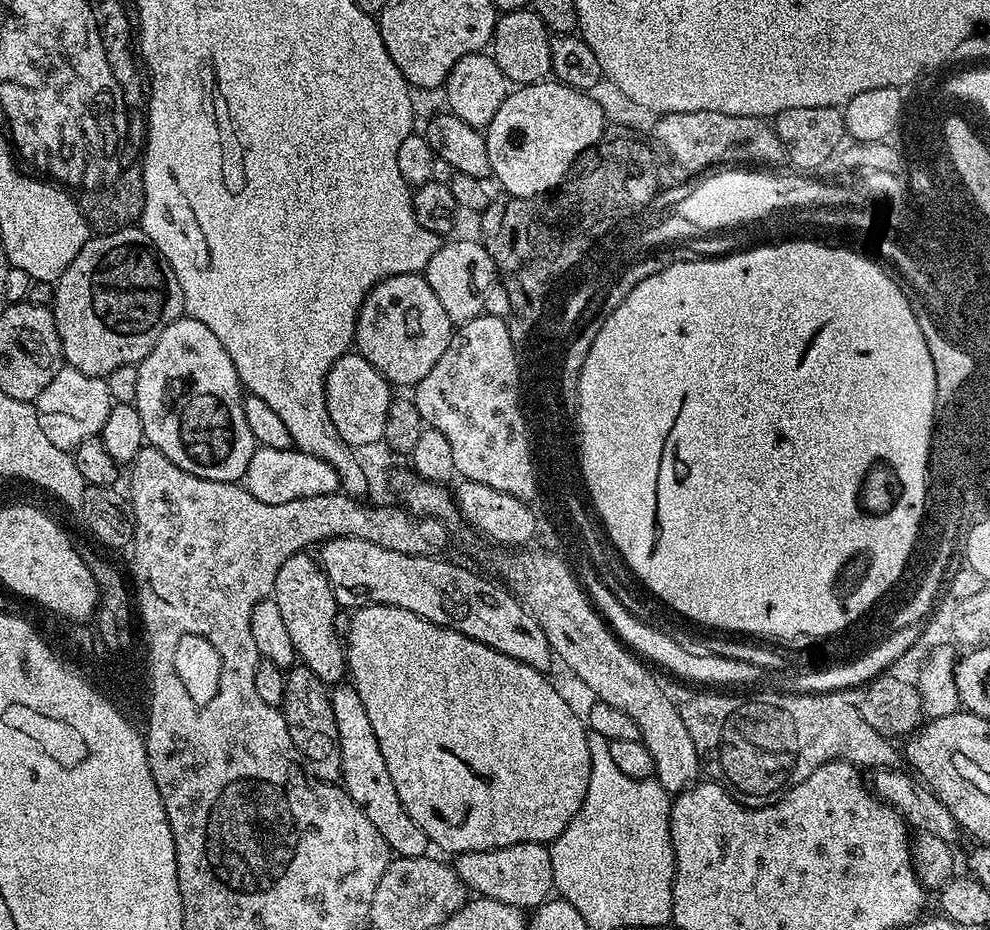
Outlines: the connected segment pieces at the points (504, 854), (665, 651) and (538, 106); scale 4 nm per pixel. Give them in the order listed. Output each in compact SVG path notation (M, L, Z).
M515 844L488 852L462 852L455 857L454 867L469 893L494 898L521 910L539 908L554 892L550 854L543 844Z
M603 582L587 585L586 591L592 603L595 604L597 612L604 617L608 627L616 633L620 643L631 649L637 657L647 661L649 665L657 664L658 667L665 668L666 671L673 672L674 675L681 676L684 680L693 680L696 683L693 685L696 686L716 686L712 684L723 682L724 675L730 670L727 663L718 664L710 659L695 658L689 651L682 648L675 635L667 636L666 633L651 628L647 619L640 619L628 612L626 607L622 606L622 602L615 597L614 593Z
M555 78L513 87L486 129L484 141L490 154L491 175L496 176L509 197L535 197L551 193L567 178L579 156L603 137L605 127L603 108L592 94L579 92L577 88L561 84Z

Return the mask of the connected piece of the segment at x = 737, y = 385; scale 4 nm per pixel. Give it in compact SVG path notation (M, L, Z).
M784 240L781 244L764 244L761 248L748 248L733 256L720 256L717 260L699 258L694 262L666 264L665 268L657 267L654 274L638 282L638 286L626 294L618 310L606 318L602 330L598 330L598 338L594 338L594 346L590 346L592 356L588 356L588 368L585 369L584 436L588 480L592 480L592 492L596 492L596 504L600 504L604 520L608 520L608 528L612 528L610 536L616 536L614 544L624 548L619 557L648 592L652 591L662 603L669 604L688 620L697 620L712 628L725 628L728 632L753 632L756 636L811 638L824 632L832 633L832 628L846 626L847 620L852 620L892 581L892 576L900 572L900 564L904 563L905 553L916 532L920 496L924 496L924 448L928 448L928 423L932 420L932 360L928 360L928 348L924 348L924 340L920 340L920 328L916 328L916 320L912 320L904 296L896 292L897 281L888 277L889 273L879 263L876 265L870 257L848 248L831 248L816 240Z

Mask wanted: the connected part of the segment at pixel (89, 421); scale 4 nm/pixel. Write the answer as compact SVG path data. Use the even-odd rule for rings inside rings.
M65 366L58 374L54 374L54 378L50 378L50 386L46 386L42 394L38 394L34 405L39 425L46 437L50 438L55 446L75 450L83 440L91 440L100 433L113 403L107 379L87 376Z

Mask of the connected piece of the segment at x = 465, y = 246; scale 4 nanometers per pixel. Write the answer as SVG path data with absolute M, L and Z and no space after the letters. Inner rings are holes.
M452 238L441 243L434 258L430 258L430 262L424 267L422 275L430 290L434 290L438 302L442 302L442 310L446 310L452 325L459 326L484 315L486 294L497 283L498 269L492 254L487 252L480 240Z

